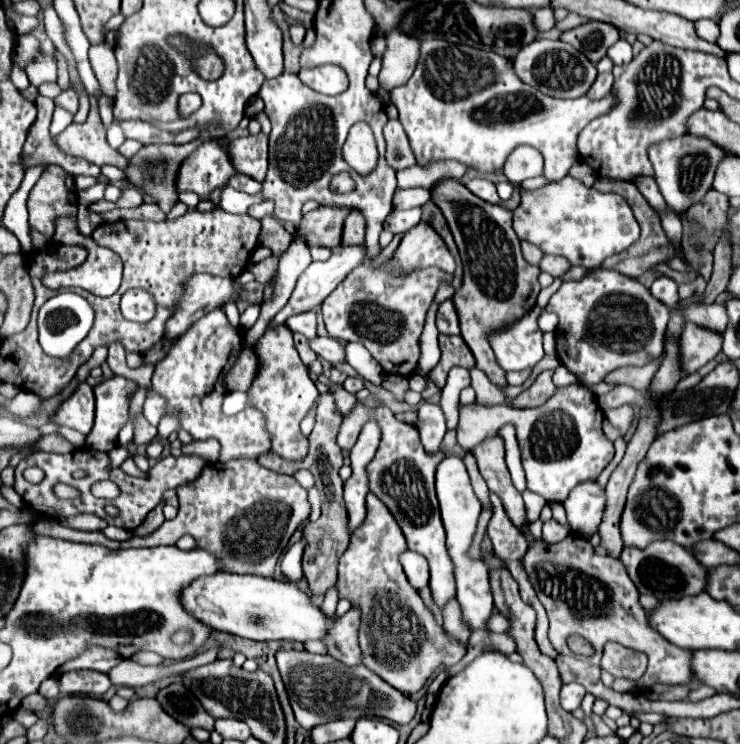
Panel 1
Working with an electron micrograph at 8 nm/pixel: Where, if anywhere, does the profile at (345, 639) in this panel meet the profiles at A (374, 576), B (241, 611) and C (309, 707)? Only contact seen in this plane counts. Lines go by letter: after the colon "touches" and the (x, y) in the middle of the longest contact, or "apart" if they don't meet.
A: touches (357, 632)
B: touches (329, 629)
C: touches (342, 661)

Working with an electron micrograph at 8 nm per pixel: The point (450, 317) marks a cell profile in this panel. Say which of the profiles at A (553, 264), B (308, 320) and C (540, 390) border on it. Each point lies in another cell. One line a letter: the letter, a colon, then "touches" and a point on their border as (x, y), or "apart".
A: apart
B: apart
C: apart

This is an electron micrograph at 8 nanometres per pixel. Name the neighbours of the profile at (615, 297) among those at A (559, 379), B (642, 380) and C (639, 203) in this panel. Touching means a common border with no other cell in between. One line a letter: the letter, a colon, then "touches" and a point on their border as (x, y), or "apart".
A: touches (570, 372)
B: touches (631, 366)
C: touches (619, 273)

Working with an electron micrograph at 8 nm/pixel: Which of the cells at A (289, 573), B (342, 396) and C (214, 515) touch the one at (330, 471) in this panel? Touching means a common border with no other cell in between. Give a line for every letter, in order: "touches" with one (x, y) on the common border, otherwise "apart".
A: touches (301, 557)
B: touches (335, 405)
C: touches (271, 469)

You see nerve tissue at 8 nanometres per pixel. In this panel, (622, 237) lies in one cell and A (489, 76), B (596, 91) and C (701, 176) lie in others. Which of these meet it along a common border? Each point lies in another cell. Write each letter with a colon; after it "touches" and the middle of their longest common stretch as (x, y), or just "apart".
A: touches (558, 179)
B: apart
C: apart

